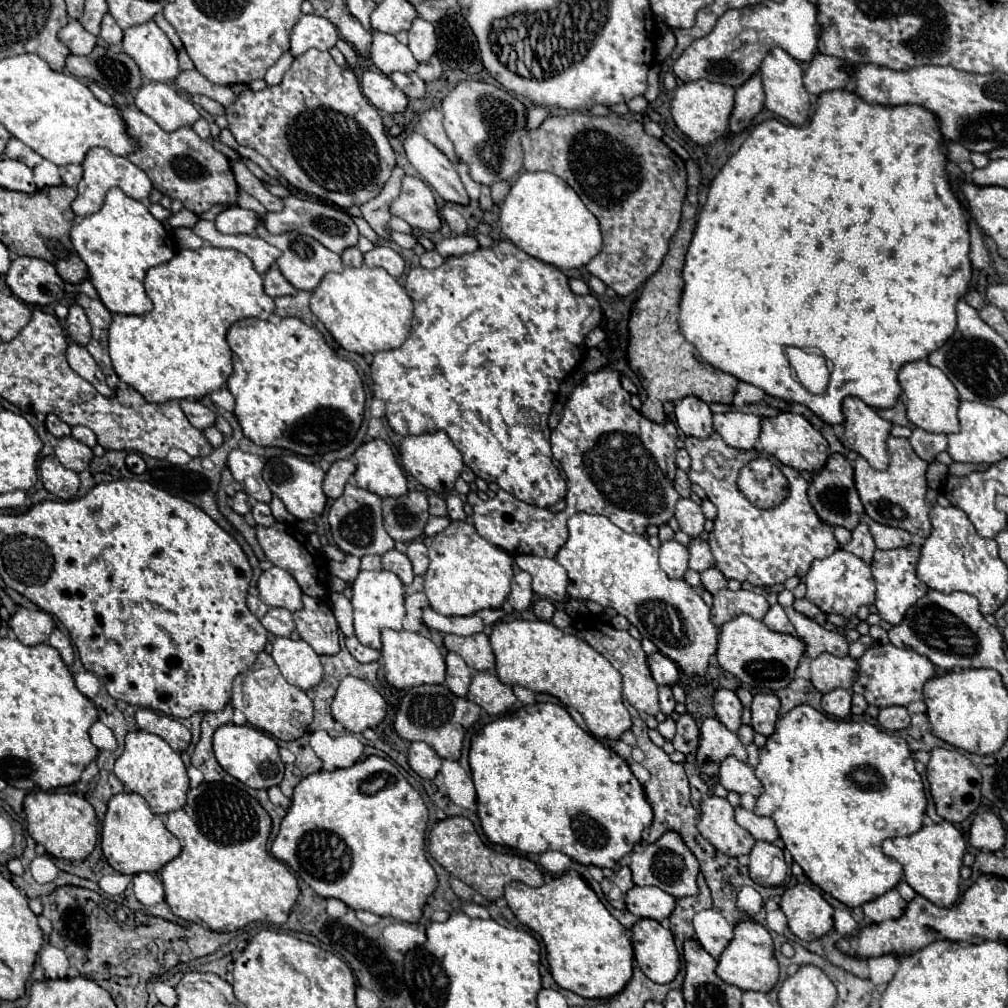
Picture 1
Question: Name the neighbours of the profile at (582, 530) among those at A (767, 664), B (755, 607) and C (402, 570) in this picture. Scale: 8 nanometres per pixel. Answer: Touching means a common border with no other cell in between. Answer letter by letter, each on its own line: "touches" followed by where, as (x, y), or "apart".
A: touches (717, 642)
B: touches (711, 620)
C: apart

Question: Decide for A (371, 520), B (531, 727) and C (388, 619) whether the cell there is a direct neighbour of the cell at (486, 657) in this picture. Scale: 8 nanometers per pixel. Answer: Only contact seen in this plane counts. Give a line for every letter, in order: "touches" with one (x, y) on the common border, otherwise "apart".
A: apart
B: apart
C: apart

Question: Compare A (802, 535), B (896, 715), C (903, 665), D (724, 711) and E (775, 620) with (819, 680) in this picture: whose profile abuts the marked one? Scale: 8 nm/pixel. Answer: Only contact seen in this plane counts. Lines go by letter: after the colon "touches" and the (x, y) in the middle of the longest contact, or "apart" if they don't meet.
A: apart
B: apart
C: touches (856, 674)
D: apart
E: apart

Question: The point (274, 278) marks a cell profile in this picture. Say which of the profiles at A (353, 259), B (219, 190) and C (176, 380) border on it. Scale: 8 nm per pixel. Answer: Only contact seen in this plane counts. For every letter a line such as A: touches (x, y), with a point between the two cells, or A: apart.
A: apart
B: apart
C: touches (265, 290)

